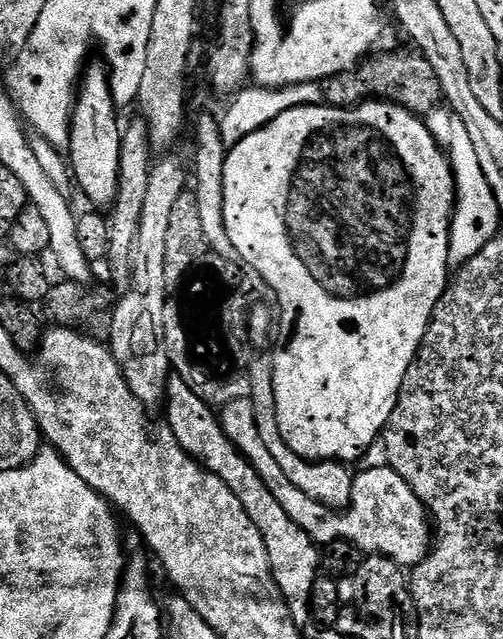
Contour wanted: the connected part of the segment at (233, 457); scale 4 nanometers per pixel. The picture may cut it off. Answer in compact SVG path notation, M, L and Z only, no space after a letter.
M173 375L168 379L168 391L166 394L166 406L168 405L168 418L166 424L172 430L174 439L185 451L190 454L195 461L209 469L246 507L246 515L258 527L266 547L272 554L273 566L284 565L284 574L279 574L278 580L281 589L284 591L284 598L288 600L288 606L293 615L312 617L312 588L317 577L322 573L322 549L316 542L286 515L286 510L282 508L282 503L274 499L270 487L258 475L258 471L248 462L240 448L226 435L226 431L220 426L220 419L217 410L208 402L194 392L191 387L184 382L184 378Z

